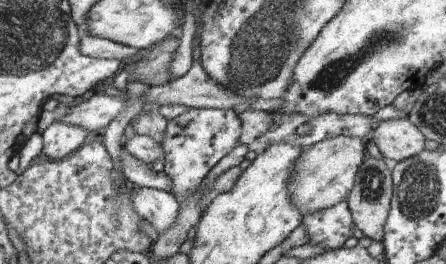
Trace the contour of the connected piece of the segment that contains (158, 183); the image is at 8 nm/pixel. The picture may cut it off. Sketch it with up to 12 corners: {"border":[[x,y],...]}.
{"border":[[124,146],[120,156],[131,184],[171,192],[167,170],[153,172]]}

